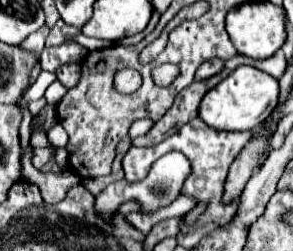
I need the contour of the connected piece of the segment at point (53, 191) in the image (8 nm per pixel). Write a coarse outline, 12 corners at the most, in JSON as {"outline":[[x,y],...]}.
{"outline":[[29,143],[21,178],[35,183],[47,203],[63,201],[81,179],[75,173],[41,173]]}

